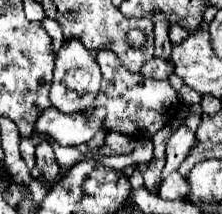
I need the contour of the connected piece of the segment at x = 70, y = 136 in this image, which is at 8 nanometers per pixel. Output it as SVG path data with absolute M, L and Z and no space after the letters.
M49 107L39 113L35 131L51 135L63 147L73 147L93 139L93 135L99 129L103 129L103 119L105 119L105 109L101 107L93 107L89 115L87 113L65 115Z

